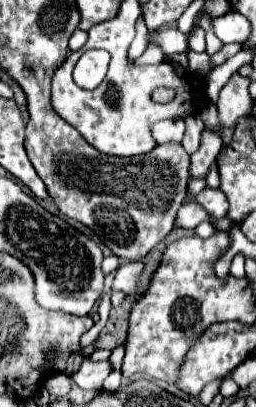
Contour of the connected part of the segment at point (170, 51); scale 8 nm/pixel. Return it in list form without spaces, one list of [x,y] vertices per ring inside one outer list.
[[[165,27],[159,33],[149,33],[149,41],[157,41],[167,57],[187,51],[187,35],[175,27]]]

